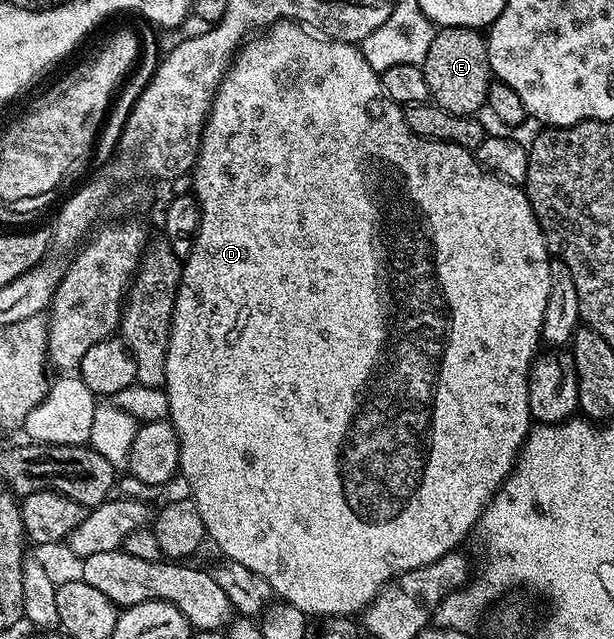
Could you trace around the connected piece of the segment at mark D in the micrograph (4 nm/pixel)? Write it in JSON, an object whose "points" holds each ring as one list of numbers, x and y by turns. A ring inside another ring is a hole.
{"points":[[281,19,281,20,279,20,279,21,276,21,276,22,275,22,275,23,273,23,273,25,269,25,269,26,268,26,268,28,267,28,267,29,265,29,265,30,263,30,263,31,260,31,260,32,257,32,257,33,256,33,256,34,255,34,255,35,252,35,252,36,249,36,249,37,248,37,248,38,247,38,247,40,245,40,245,42,244,42,244,44,243,44,243,45,241,45,241,46,240,46,240,48,239,48,239,50,238,50,238,52,237,52,237,53,236,53,236,54,235,54,235,56,233,56,233,59,232,59,232,65,231,65,231,66,230,66,230,67,229,67,229,69,227,69,227,70,226,70,226,71,225,71,225,72,224,72,224,77,223,77,223,79,222,79,222,80,221,80,221,81,220,81,220,85,219,85,219,86,218,86,218,88,216,88,216,94,215,94,215,95,214,95,214,99,213,99,213,100,212,100,212,106,211,106,211,107,210,107,210,111,209,111,209,112,208,112,208,118,207,118,207,119,206,119,206,123,205,123,205,124,204,124,204,130,203,130,203,131,202,131,202,135,201,135,201,136,200,136,200,150,199,150,199,151,198,151,198,155,197,155,197,156,196,156,196,166,195,166,195,167,193,167,193,168,192,168,192,171,191,171,191,174,190,174,190,180,192,180,192,186,190,186,190,189,191,189,191,192,192,192,192,193,193,193,193,194,194,194,194,196,195,196,195,198,196,198,196,202,197,202,197,203,198,203,198,204,199,204,199,205,200,205,200,222,199,222,199,223,198,223,198,231,197,231,197,232,196,232,196,238,195,238,195,239,194,239,194,247,193,247,193,248,192,248,192,250,191,250,191,251,190,251,190,255,189,255,189,256,188,256,188,257,185,257,185,258,183,258,183,261,182,261,182,268,181,268,181,271,180,271,180,286,179,286,179,287,178,287,178,291,177,291,177,292,176,292,176,302,175,302,175,303,174,303,174,311,173,311,173,312,172,312,172,330,171,330,171,331,170,331,170,339,169,339,169,340,168,340,168,350,167,350,167,351,166,351,166,379,165,379,165,380,164,380,164,388,163,388,163,390,164,390,164,393,165,393,165,395,167,395,167,397,168,397,168,416,167,416,167,420,169,420,169,421,171,421,171,423,172,423,172,426,173,426,173,427,174,427,174,431,175,431,175,432,176,432,176,434,177,434,177,435,178,435,178,443,179,443,179,444,180,444,180,467,179,467,179,470,178,470,178,473,179,473,179,476,180,476,180,477,181,477,181,478,182,478,182,477,183,477,183,476,184,476,184,481,185,481,185,483,186,483,186,484,188,484,188,489,189,489,189,490,188,490,188,489,187,489,187,492,188,492,188,493,189,493,189,494,190,494,190,496,191,496,191,499,192,499,192,502,193,502,193,503,194,503,194,504,196,504,196,506,197,506,197,507,198,507,198,515,202,515,202,523,203,523,203,524,204,524,204,532,205,532,205,534,207,534,207,536,208,536,208,537,209,537,209,538,210,538,210,541,213,541,213,543,214,543,214,544,216,544,216,545,217,545,217,547,218,547,218,548,220,548,220,549,221,549,221,551,222,551,222,552,224,552,224,554,223,554,223,556,224,556,224,557,225,557,225,558,227,558,227,560,230,560,230,561,233,561,233,562,234,562,234,563,242,563,242,567,250,567,250,571,254,571,254,572,255,572,255,573,257,573,257,574,258,574,258,575,262,575,262,579,266,579,266,583,267,583,267,584,268,584,268,588,269,588,269,589,271,589,271,590,272,590,272,592,273,592,273,594,275,594,275,596,276,596,276,597,277,597,277,598,279,598,279,600,281,600,281,601,288,601,288,602,290,602,290,604,291,604,291,605,293,605,293,606,294,606,294,607,298,607,298,611,302,611,302,612,303,612,303,613,307,613,307,614,309,614,309,615,311,615,311,616,312,616,312,617,313,617,313,618,316,618,316,619,323,619,323,618,325,618,325,617,347,617,347,616,349,616,349,615,356,615,356,614,359,614,359,613,360,613,360,612,361,612,361,611,363,611,363,610,365,610,365,609,367,609,367,607,368,607,368,604,370,604,370,602,372,602,372,600,374,600,374,599,375,599,375,598,376,598,376,596,377,596,377,595,378,595,378,591,379,591,379,590,380,590,380,588,381,588,381,587,383,587,383,585,386,585,386,584,388,584,388,582,389,582,389,581,391,581,391,580,393,580,393,579,396,579,396,578,399,578,399,576,400,576,400,574,402,574,402,573,405,573,405,572,406,572,406,571,410,571,410,570,411,570,411,569,424,569,424,568,426,568,426,567,427,567,427,566,428,566,428,565,432,565,432,564,434,564,434,562,436,562,436,561,437,561,437,560,438,560,438,559,442,559,442,558,443,558,443,557,445,557,445,556,446,556,446,554,448,554,448,553,450,553,450,552,453,552,453,550,455,550,455,549,456,549,456,548,457,548,457,547,460,547,460,544,462,544,462,543,463,543,463,541,464,541,464,536,466,536,466,535,467,535,467,533,468,533,468,532,470,532,470,531,471,531,471,529,472,529,472,532,473,532,473,530,475,530,475,529,476,529,476,528,477,528,477,525,478,525,478,522,479,522,479,519,480,519,480,516,482,516,482,514,484,514,484,508,486,508,486,507,487,507,487,505,489,505,489,503,491,503,491,501,492,501,492,497,493,497,493,496,494,496,494,494,496,494,496,493,497,493,497,491,498,491,498,490,499,490,499,489,500,489,500,484,501,484,501,483,503,483,503,482,504,482,504,480,506,480,506,478,507,478,507,477,509,477,509,476,510,476,510,475,511,475,511,473,512,473,512,468,514,468,514,466,515,466,515,465,516,465,516,459,517,459,517,457,519,457,519,456,520,456,520,448,521,448,521,447,523,447,523,446,524,446,524,440,526,440,526,439,527,439,527,437,528,437,528,431,529,431,529,429,531,429,531,428,532,428,532,426,533,426,533,424,534,424,534,418,533,418,533,415,532,415,532,412,531,412,531,411,530,411,530,395,529,395,529,394,528,394,528,371,529,371,529,369,531,369,531,368,532,368,532,363,533,363,533,360,534,360,534,358,535,358,535,357,536,357,536,356,537,356,537,353,538,353,538,348,537,348,537,349,536,349,536,344,538,344,538,343,539,343,539,344,541,344,541,341,542,341,542,334,543,334,543,331,544,331,544,328,543,328,543,327,542,327,542,319,543,319,543,318,544,318,544,316,545,316,545,315,546,315,546,303,547,303,547,302,548,302,548,300,549,300,549,299,550,299,550,283,551,283,551,282,552,282,552,276,551,276,551,275,550,275,550,267,551,267,551,266,552,266,552,261,551,261,551,260,550,260,550,254,549,254,549,252,548,252,548,245,547,245,547,243,545,243,545,242,544,242,544,236,543,236,543,235,542,235,542,231,541,231,541,230,540,230,540,224,539,224,539,223,538,223,538,219,537,219,537,218,536,218,536,216,535,216,535,215,534,215,534,211,533,211,533,210,532,210,532,204,531,204,531,203,530,203,530,199,529,199,529,198,528,198,528,194,527,194,527,192,525,192,525,190,524,190,524,189,523,189,523,188,521,188,521,186,519,186,519,185,513,185,513,184,512,184,512,182,511,182,511,181,505,181,505,180,504,180,504,178,502,178,502,177,498,177,498,176,496,176,496,174,494,174,494,173,490,173,490,172,488,172,488,170,486,170,486,169,484,169,484,168,483,168,483,167,481,167,481,166,480,166,480,164,478,164,478,163,477,163,477,161,476,161,476,159,475,159,475,156,474,156,474,153,473,153,473,150,471,150,471,149,463,149,463,147,462,147,462,146,460,146,460,145,455,145,455,144,454,144,454,143,450,143,450,142,449,142,449,141,431,141,431,139,430,139,430,138,428,138,428,137,419,137,419,135,417,135,417,134,416,134,416,133,415,133,415,132,414,132,414,131,410,131,410,127,409,127,409,126,408,126,408,124,407,124,407,123,406,123,406,119,405,119,405,118,404,118,404,109,403,109,403,108,401,108,401,106,399,106,399,105,397,105,397,104,396,104,396,102,394,102,394,101,392,101,392,100,390,100,390,98,389,98,389,97,388,97,388,96,386,96,386,94,384,94,384,89,383,89,383,88,382,88,382,86,381,86,381,85,380,85,380,74,378,74,378,73,376,73,376,72,375,72,375,71,374,71,374,67,370,67,370,63,366,63,366,59,365,59,365,58,364,58,364,56,363,56,363,55,362,55,362,51,361,51,361,50,360,50,360,47,359,47,359,44,356,44,356,43,353,43,353,42,351,42,351,41,338,41,338,40,335,40,335,39,329,39,329,38,327,38,327,37,325,37,325,36,323,36,323,35,317,35,317,34,316,34,316,33,315,33,315,32,312,32,312,31,309,31,309,30,308,30,308,29,307,29,307,28,305,28,305,26,303,26,303,25,301,25,301,24,299,24,299,23,297,23,297,22,295,22,295,21,286,21,286,20,283,20,283,19]]}

